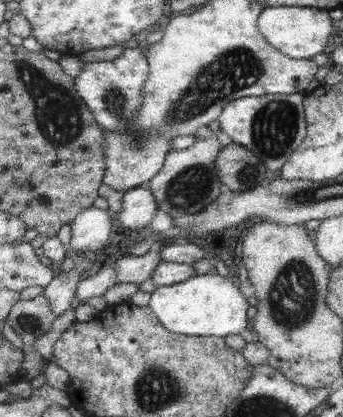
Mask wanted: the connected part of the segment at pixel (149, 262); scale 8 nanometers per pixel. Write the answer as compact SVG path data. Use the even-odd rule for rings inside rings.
M154 247L148 250L146 254L140 256L129 255L120 258L115 262L116 278L118 283L140 284L148 278L152 278L156 270L156 266L163 261L160 260L160 250Z

